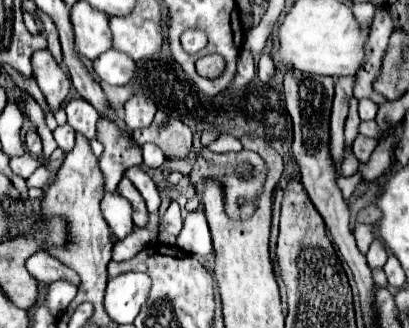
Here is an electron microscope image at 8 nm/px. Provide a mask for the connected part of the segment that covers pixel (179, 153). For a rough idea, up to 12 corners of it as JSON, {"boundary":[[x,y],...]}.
{"boundary":[[156,114],[132,138],[160,146],[168,160],[186,158],[192,130]]}

